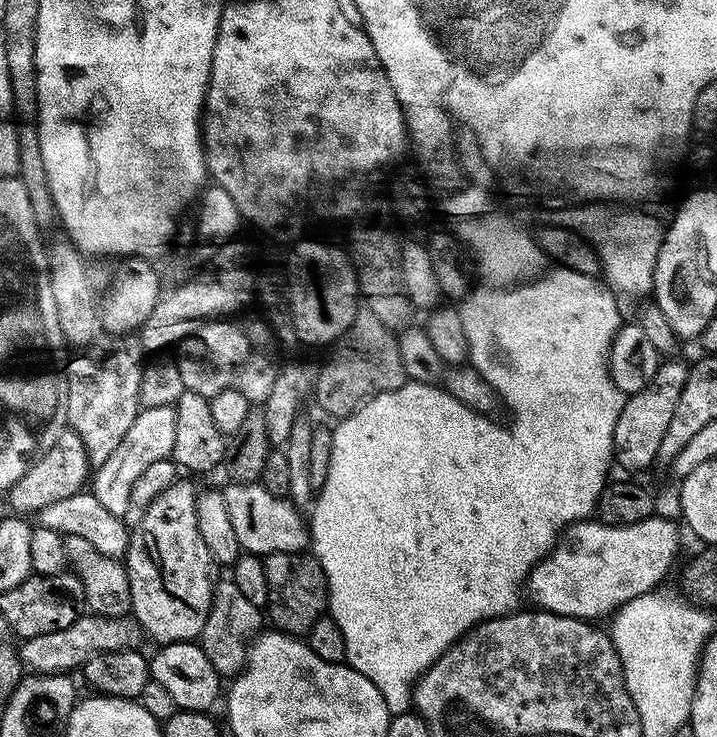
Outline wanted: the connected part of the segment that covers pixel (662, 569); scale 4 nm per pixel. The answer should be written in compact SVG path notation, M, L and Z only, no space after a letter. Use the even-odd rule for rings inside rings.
M657 514L648 520L638 520L635 524L606 524L589 518L568 525L557 539L556 547L528 573L526 592L532 595L536 603L533 605L546 612L596 622L599 616L607 612L610 614L631 605L632 600L643 592L653 591L659 585L656 583L671 570L676 551L680 548L680 532L675 522L663 520L662 516Z

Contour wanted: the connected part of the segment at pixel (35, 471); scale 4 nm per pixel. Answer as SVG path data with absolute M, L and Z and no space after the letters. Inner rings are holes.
M65 430L42 455L32 461L26 474L14 482L12 488L7 489L8 504L13 508L16 514L35 514L41 512L46 506L54 502L62 502L62 498L70 498L78 494L89 483L90 465L86 458L86 446L82 446L82 438L71 430Z

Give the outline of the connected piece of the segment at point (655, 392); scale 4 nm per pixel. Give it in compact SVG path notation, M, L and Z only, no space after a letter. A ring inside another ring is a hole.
M668 358L659 365L657 372L644 389L629 395L622 406L622 414L618 414L618 426L614 426L614 442L612 450L615 463L625 468L625 473L636 474L643 468L657 463L658 446L662 446L662 438L666 435L666 426L670 426L670 417L678 406L678 394L682 394L682 386L686 386L689 365L683 364L680 358Z

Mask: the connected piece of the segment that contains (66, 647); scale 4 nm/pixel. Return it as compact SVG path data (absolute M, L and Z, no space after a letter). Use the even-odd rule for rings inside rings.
M82 614L66 630L54 630L54 634L38 634L29 636L19 645L20 663L29 673L41 672L71 673L71 668L83 669L94 654L126 650L127 648L139 649L142 629L135 619L127 615L120 617L102 617L93 614Z

